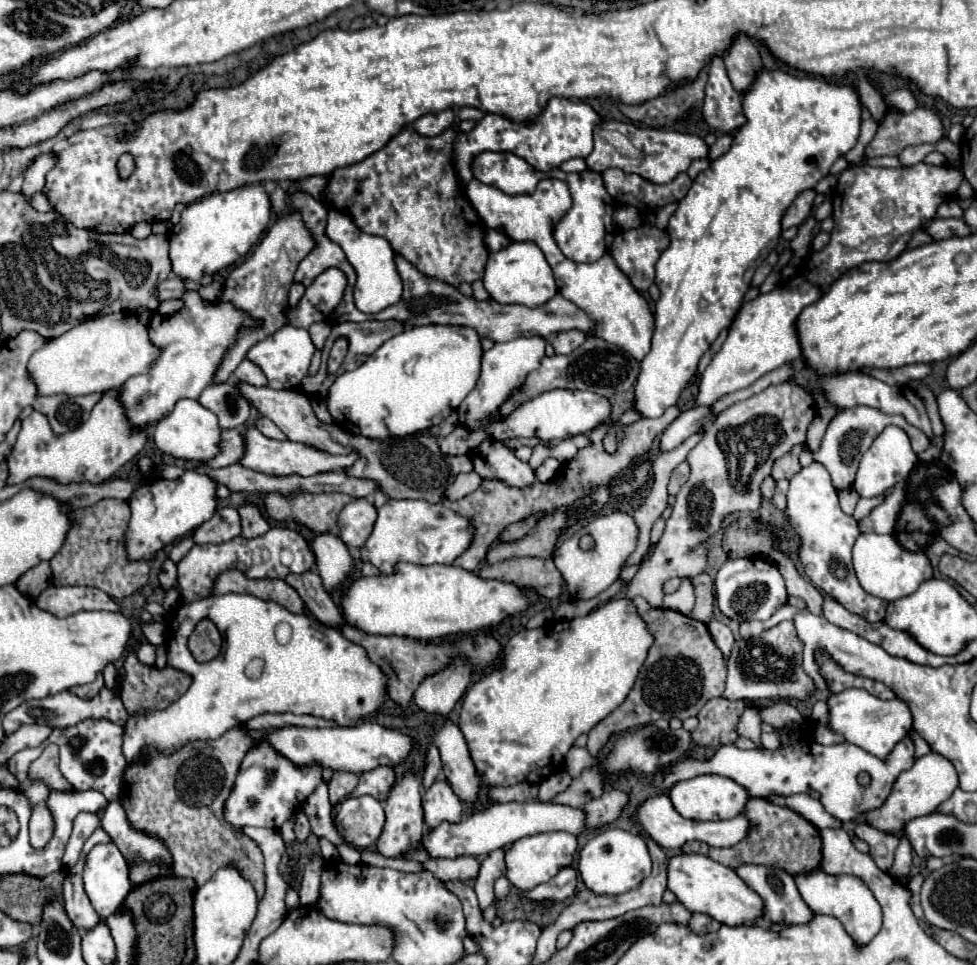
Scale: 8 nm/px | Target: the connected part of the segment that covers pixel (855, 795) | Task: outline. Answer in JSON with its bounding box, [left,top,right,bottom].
[653,737,915,821]

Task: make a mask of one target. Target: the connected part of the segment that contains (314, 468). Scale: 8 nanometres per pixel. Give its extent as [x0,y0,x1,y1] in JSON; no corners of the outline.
[241,427,359,477]

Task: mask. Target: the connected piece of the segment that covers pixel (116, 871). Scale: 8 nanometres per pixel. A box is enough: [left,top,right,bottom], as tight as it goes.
[85,845,131,919]

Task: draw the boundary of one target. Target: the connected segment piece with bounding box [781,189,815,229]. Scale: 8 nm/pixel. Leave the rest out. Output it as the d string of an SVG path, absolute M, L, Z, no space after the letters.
M803 191L803 195L799 195L799 199L795 199L795 203L787 209L787 215L783 217L783 229L789 229L789 227L795 227L795 225L801 225L809 213L811 213L811 207L813 207L813 199L815 199L815 191Z

